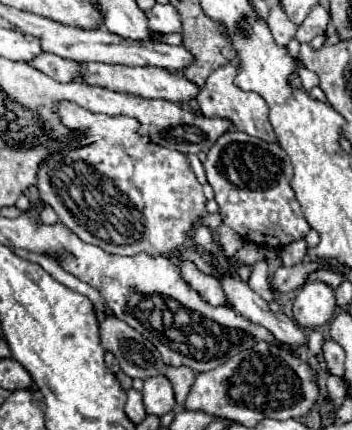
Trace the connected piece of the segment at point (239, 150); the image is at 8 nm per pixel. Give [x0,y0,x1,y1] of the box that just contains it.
[204,131,310,249]

